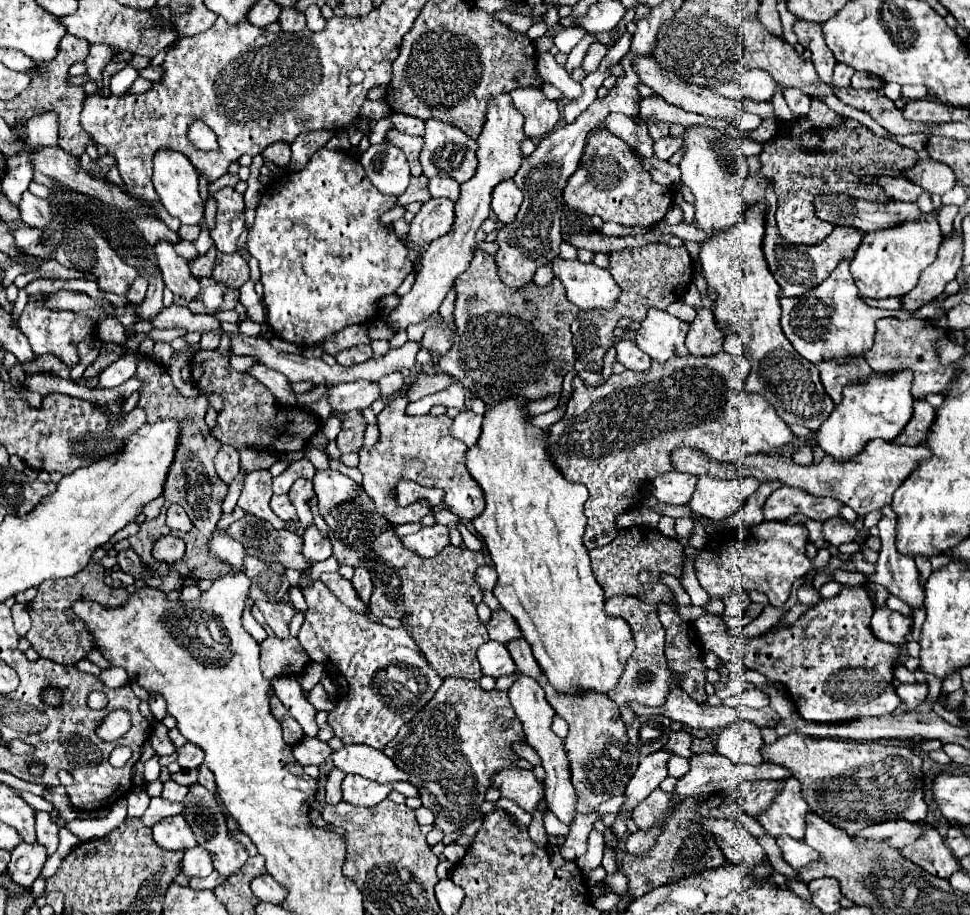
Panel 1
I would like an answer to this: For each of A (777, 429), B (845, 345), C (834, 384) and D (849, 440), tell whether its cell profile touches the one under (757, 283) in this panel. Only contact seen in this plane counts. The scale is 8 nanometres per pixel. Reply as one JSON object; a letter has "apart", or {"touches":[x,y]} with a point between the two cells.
{"A":{"touches":[767,401]},"B":{"touches":[788,338]},"C":{"touches":[823,386]},"D":{"touches":[826,418]}}

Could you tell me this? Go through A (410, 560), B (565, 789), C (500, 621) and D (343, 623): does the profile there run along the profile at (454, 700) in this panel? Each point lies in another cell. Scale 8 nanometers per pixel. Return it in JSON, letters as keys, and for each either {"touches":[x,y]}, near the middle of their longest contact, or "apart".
{"A":{"touches":[461,677]},"B":{"touches":[515,714]},"C":"apart","D":{"touches":[414,715]}}

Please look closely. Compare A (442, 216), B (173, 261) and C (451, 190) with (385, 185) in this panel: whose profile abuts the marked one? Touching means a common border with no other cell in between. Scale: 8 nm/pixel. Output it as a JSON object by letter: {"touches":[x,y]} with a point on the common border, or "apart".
{"A":"apart","B":"apart","C":"apart"}

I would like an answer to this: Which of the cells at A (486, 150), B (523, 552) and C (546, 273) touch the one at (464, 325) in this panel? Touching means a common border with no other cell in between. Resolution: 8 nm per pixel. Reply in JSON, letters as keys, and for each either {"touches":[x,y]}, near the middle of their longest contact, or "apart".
{"A":{"touches":[467,268]},"B":{"touches":[508,399]},"C":{"touches":[542,285]}}

